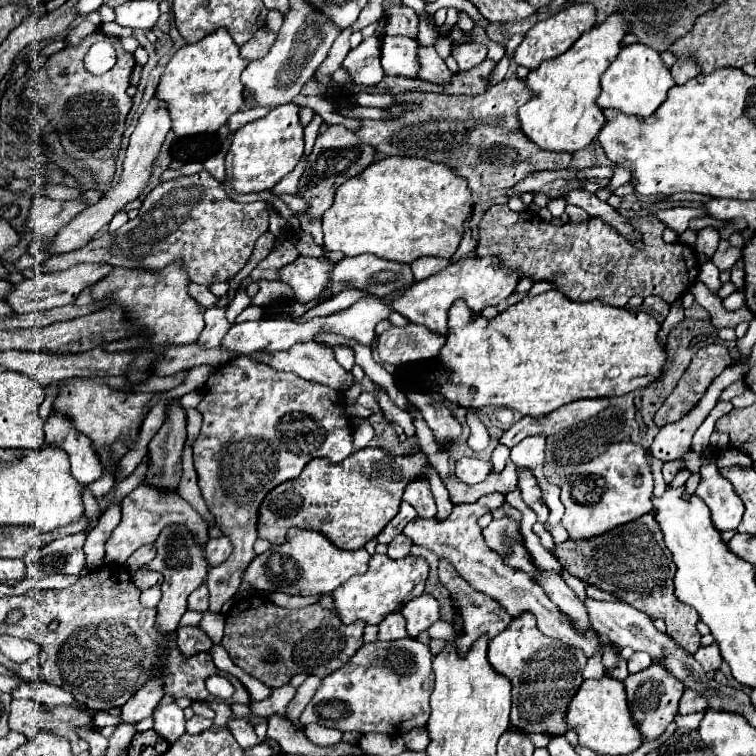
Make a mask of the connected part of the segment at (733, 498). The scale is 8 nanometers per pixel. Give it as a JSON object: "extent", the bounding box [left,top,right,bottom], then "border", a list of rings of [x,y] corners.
{"extent":[696,463,744,531],"border":[[[706,463],[700,467],[700,485],[696,489],[696,495],[710,507],[712,511],[712,523],[720,531],[732,531],[740,525],[744,503],[720,473],[716,463]]]}

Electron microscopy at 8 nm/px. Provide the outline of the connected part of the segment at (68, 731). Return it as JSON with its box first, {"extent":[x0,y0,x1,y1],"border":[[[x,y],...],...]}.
{"extent":[10,699,92,755],"border":[[[20,699],[12,701],[10,705],[10,731],[18,731],[28,739],[34,739],[38,733],[56,733],[66,737],[72,745],[73,755],[78,755],[88,749],[86,741],[76,737],[76,725],[92,725],[88,715],[74,705],[58,705],[58,707],[44,707],[34,699]]]}

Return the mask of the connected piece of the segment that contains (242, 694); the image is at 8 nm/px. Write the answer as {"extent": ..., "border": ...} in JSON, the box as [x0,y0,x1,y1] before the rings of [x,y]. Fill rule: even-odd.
{"extent":[226,675,252,705],"border":[[[226,675],[226,677],[228,677],[228,681],[234,685],[234,689],[236,689],[234,697],[230,697],[230,699],[228,699],[228,705],[232,705],[232,703],[244,703],[244,705],[250,705],[250,703],[252,703],[252,699],[250,699],[248,689],[242,685],[242,681],[240,681],[240,679],[236,679],[234,675]]]}

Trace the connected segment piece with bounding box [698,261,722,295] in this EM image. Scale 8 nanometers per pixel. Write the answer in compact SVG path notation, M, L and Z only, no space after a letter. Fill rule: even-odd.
M704 263L702 265L702 269L700 269L700 281L714 293L714 295L718 295L718 291L720 291L720 287L722 287L722 281L718 279L718 269L716 269L716 265L714 263Z

